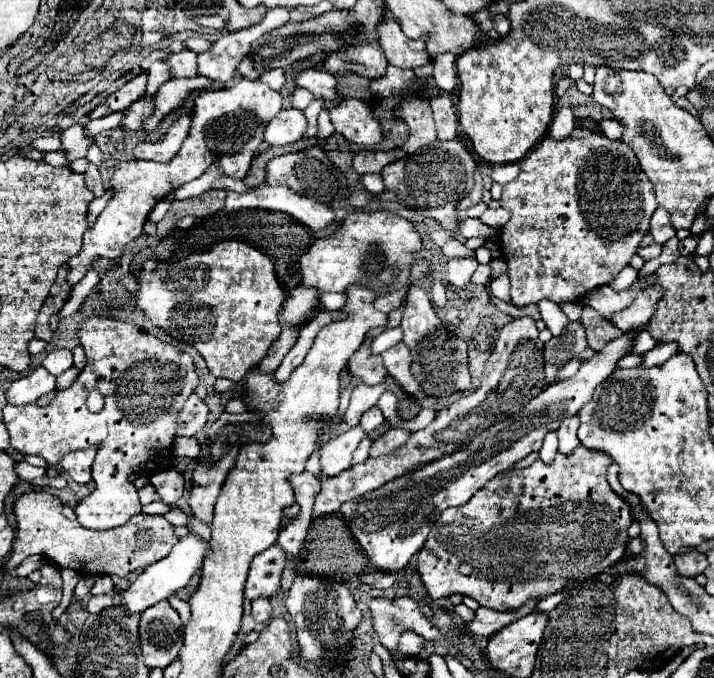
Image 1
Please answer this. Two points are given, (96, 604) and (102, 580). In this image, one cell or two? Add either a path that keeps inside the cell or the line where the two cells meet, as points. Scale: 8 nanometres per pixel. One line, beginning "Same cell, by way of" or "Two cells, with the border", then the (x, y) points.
Two cells, with the border (90, 594), (107, 594), (118, 602)

